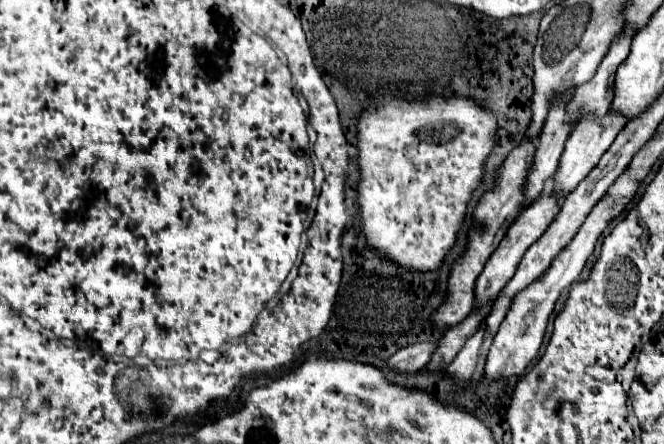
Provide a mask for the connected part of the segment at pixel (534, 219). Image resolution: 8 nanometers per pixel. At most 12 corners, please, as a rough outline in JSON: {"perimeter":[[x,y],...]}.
{"perimeter":[[542,193],[510,225],[476,279],[474,303],[490,303],[526,249],[558,213]]}

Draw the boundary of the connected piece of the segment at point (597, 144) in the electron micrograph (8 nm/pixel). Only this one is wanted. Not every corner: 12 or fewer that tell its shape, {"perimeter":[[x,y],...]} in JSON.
{"perimeter":[[622,115],[582,119],[566,141],[552,195],[584,181],[626,125]]}

